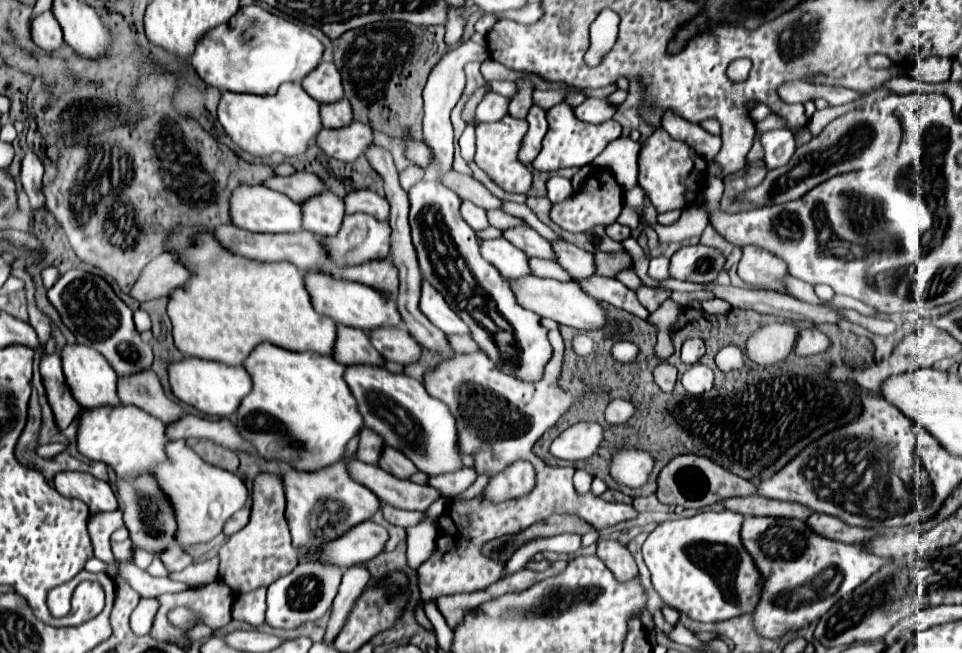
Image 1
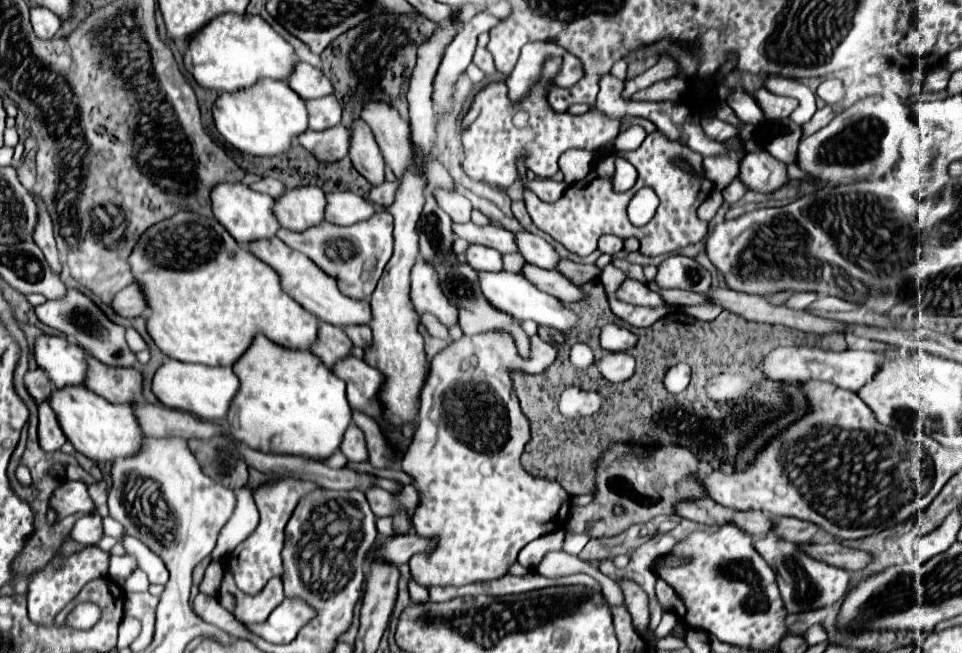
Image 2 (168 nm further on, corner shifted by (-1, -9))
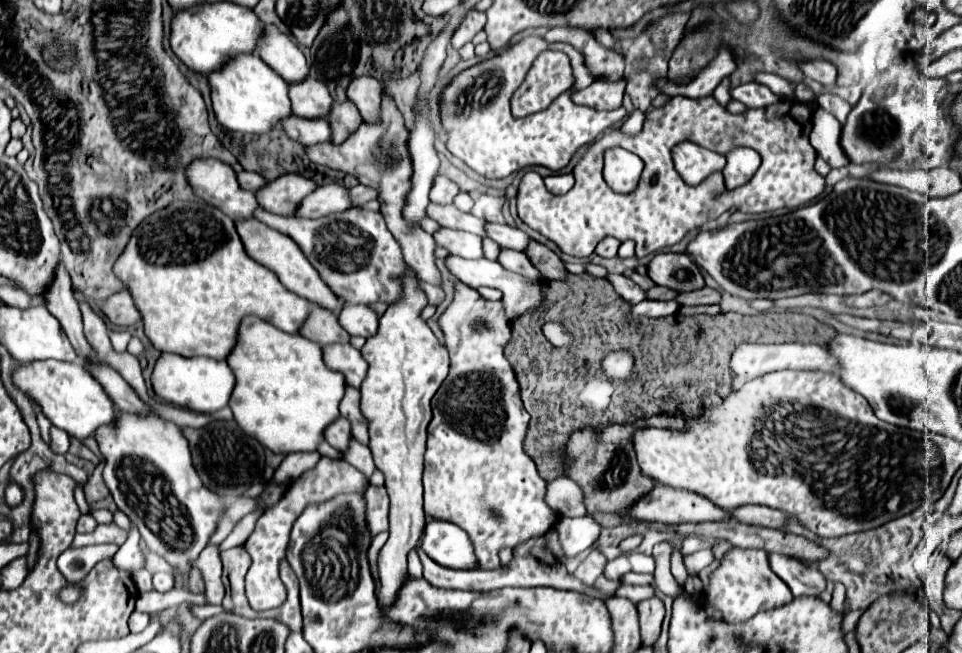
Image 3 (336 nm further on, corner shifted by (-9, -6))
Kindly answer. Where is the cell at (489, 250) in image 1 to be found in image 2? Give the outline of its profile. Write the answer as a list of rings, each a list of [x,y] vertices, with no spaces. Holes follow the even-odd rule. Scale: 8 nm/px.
[[[471,245],[467,249],[467,261],[477,271],[501,271],[503,269],[503,255],[489,247]]]

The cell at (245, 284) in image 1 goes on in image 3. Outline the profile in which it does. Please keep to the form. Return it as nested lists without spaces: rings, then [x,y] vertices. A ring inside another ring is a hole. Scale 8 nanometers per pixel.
[[[173,200],[163,210],[147,216],[133,230],[125,250],[115,260],[113,274],[133,296],[133,302],[143,318],[145,336],[159,352],[225,360],[237,340],[237,324],[243,316],[253,314],[289,334],[297,334],[305,316],[309,316],[309,302],[305,298],[285,290],[269,268],[257,264],[245,254],[233,220],[229,220],[229,216],[225,216],[219,208],[201,200]]]

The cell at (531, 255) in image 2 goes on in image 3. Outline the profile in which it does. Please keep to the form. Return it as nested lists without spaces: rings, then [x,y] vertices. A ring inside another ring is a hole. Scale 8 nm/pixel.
[[[485,224],[485,236],[495,240],[503,248],[511,250],[525,250],[525,244],[531,240],[525,232],[519,228],[511,228],[507,224]]]

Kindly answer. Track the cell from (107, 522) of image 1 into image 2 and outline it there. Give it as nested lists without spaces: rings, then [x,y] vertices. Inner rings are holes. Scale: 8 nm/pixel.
[[[93,513],[93,515],[81,517],[73,525],[71,535],[81,545],[95,545],[103,537],[103,519],[101,519],[101,515]]]

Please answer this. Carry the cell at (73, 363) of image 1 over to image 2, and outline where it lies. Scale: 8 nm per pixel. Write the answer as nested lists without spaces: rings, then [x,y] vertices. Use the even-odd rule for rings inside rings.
[[[43,335],[35,343],[35,361],[55,381],[57,389],[85,385],[89,369],[85,357],[85,351],[67,337]]]

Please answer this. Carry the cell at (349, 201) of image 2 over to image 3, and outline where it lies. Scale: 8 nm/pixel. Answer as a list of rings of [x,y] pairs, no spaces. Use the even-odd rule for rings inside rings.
[[[325,184],[317,186],[311,194],[301,200],[301,204],[295,210],[295,218],[321,218],[331,212],[341,212],[351,208],[347,190],[341,184]]]

